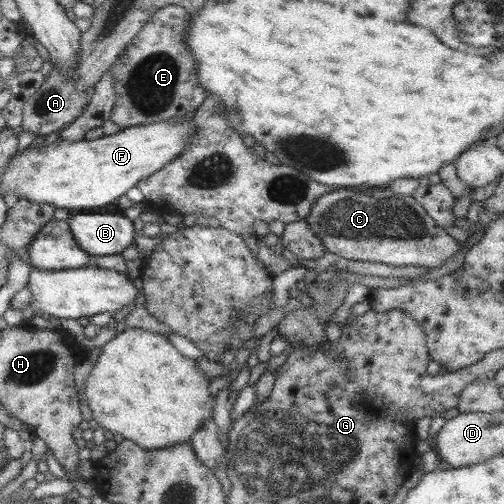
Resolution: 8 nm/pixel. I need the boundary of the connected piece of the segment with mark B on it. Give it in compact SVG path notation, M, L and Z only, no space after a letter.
M81 211L67 223L75 241L92 258L121 254L134 243L134 223L126 215Z

